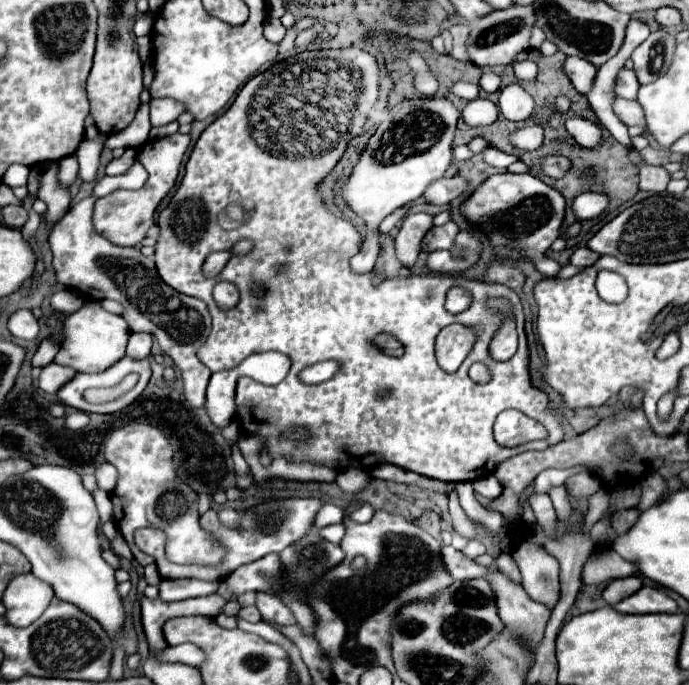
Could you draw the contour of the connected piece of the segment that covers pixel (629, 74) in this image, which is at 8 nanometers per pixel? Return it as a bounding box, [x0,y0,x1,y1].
[615,69,639,101]

